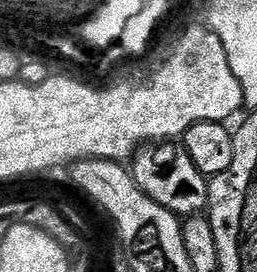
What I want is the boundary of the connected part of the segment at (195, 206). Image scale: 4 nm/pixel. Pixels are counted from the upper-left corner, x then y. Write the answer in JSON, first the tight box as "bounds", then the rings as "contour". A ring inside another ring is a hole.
{"bounds":[129,140,210,219],"contour":[[[173,140],[141,146],[135,152],[129,170],[144,195],[172,211],[179,219],[201,214],[210,204],[208,178],[198,170],[196,163],[192,163],[192,159],[188,159],[186,148]]]}

